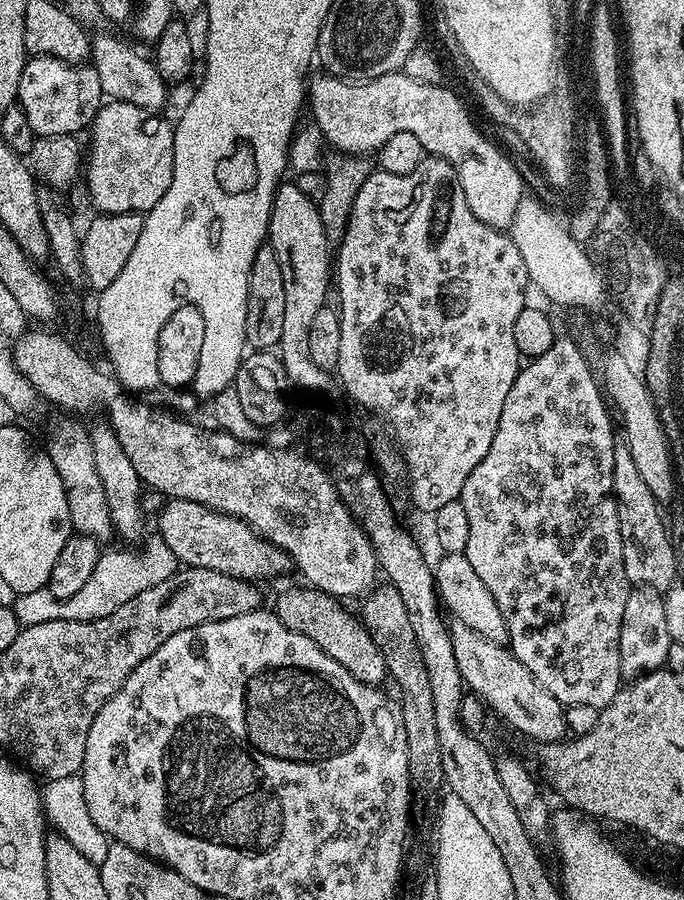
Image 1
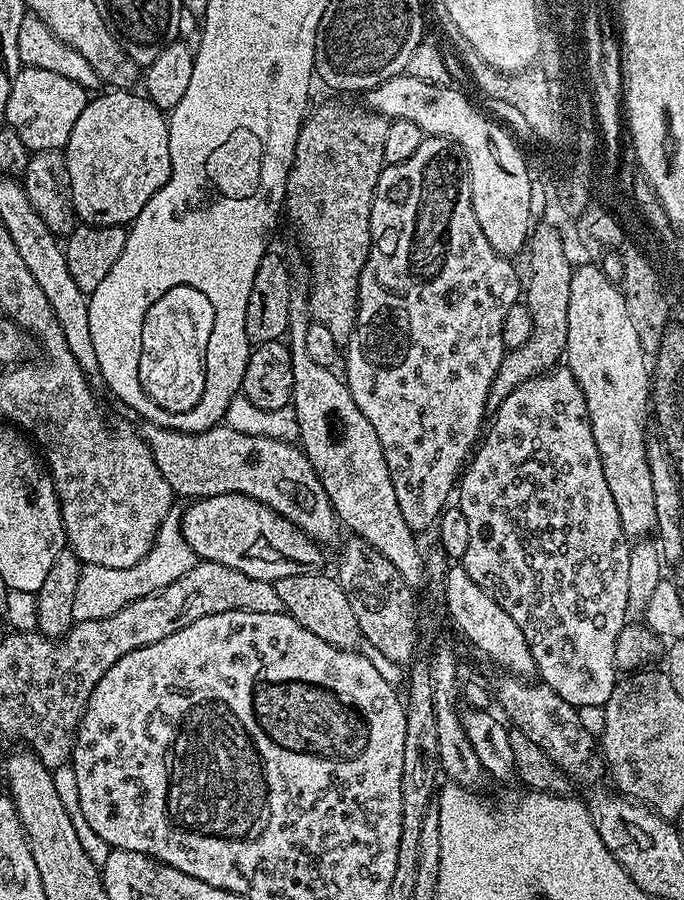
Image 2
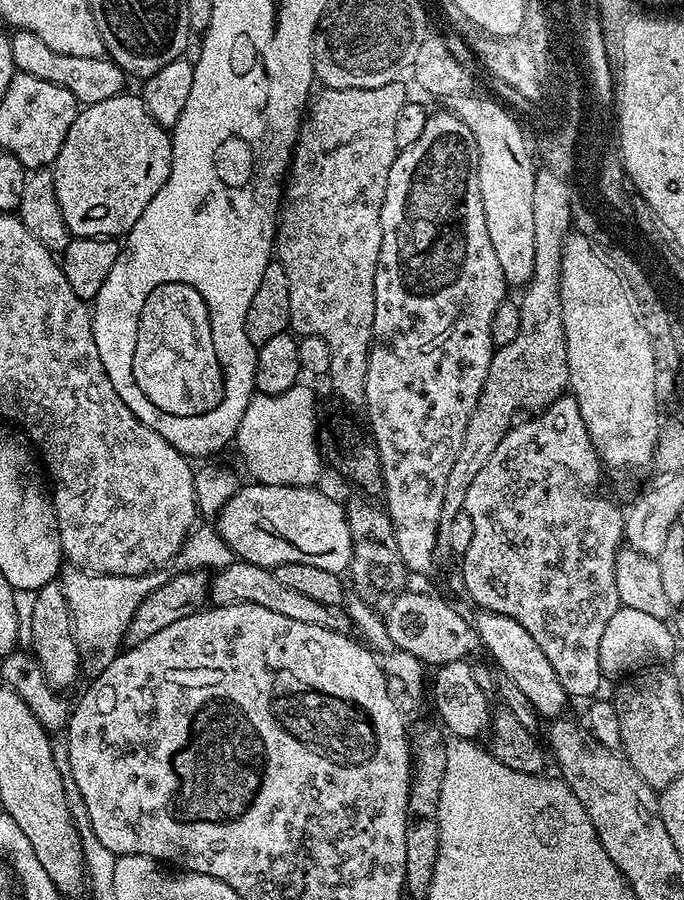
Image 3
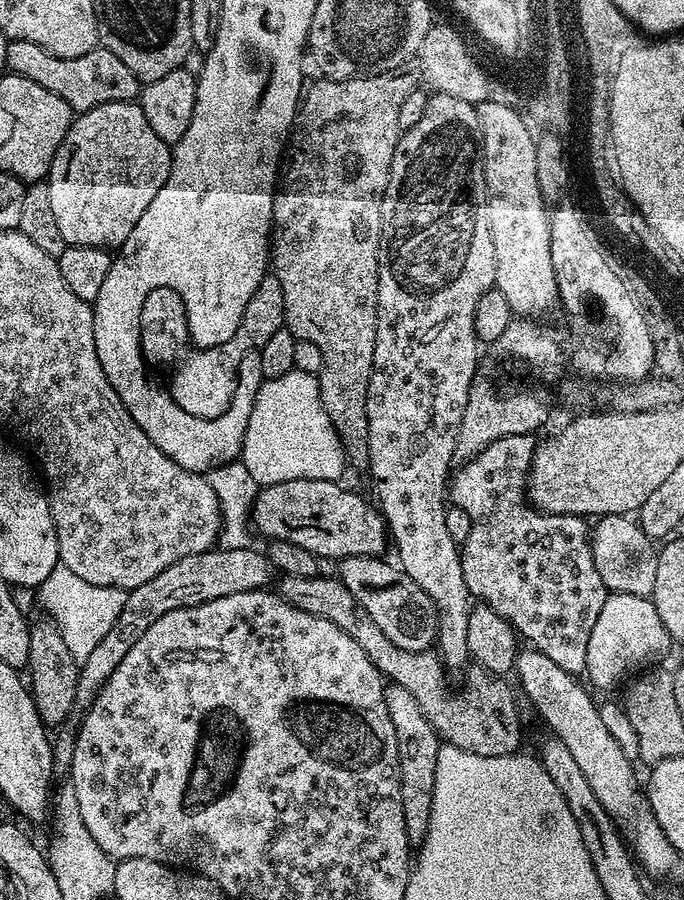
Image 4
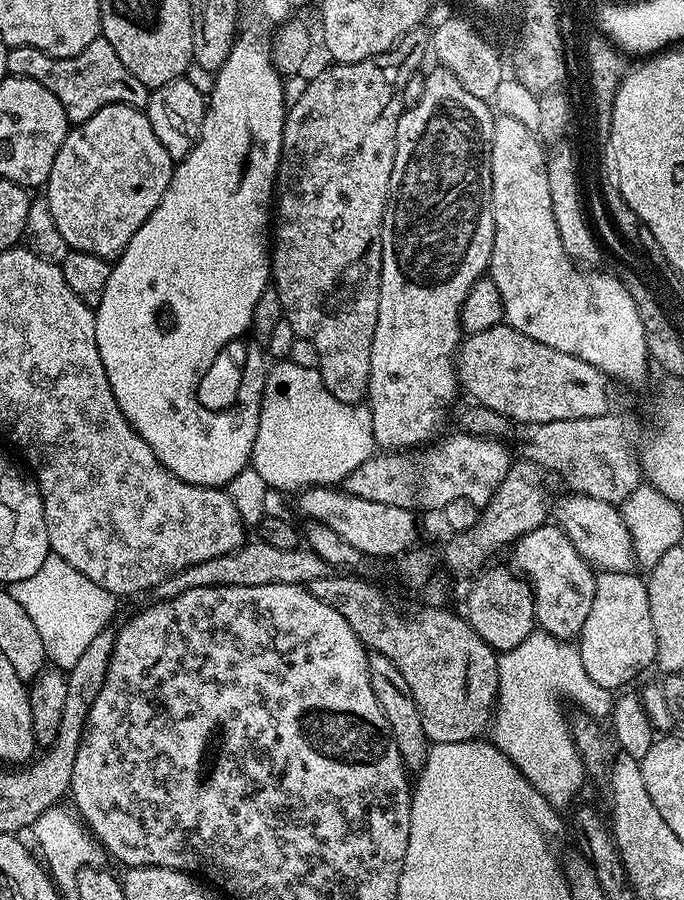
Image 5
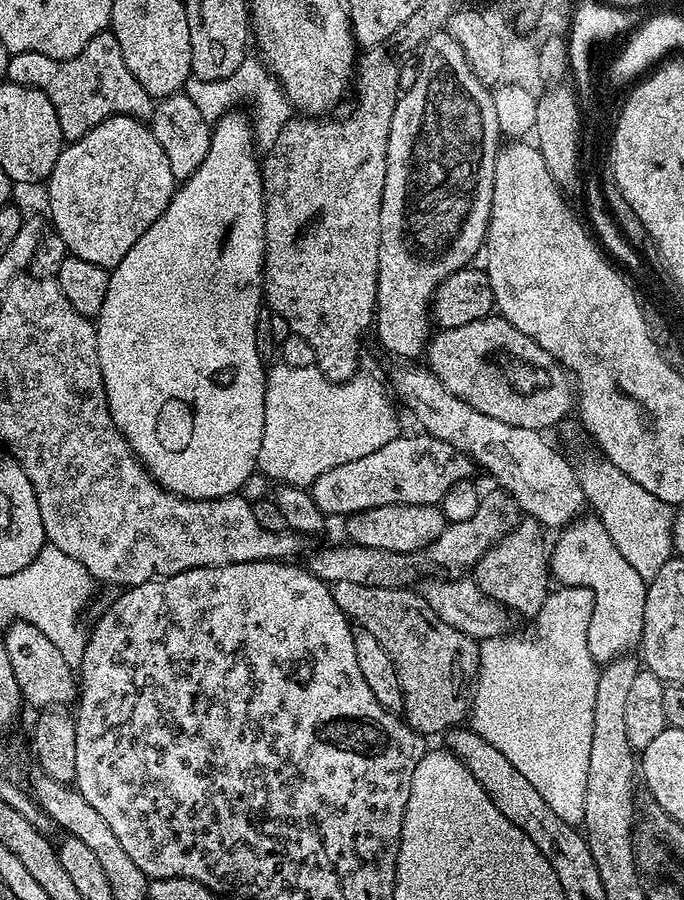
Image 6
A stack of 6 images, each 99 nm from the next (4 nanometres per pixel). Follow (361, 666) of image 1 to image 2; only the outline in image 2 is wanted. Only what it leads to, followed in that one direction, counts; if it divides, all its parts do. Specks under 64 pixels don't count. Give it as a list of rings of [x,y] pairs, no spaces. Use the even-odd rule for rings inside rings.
[[[317,570],[275,581],[278,598],[282,598],[284,611],[306,630],[310,630],[310,634],[318,634],[318,638],[330,642],[332,646],[355,649],[362,637],[358,618],[354,618],[354,606],[350,606],[350,598],[346,598],[339,579],[335,575],[323,576],[324,574]]]

